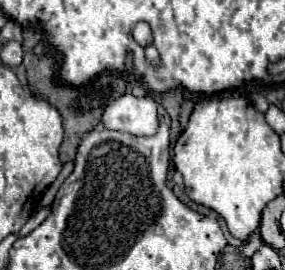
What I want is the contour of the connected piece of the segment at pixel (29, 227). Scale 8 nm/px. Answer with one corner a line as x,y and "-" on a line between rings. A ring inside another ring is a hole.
46,206
46,208
42,208
42,210
38,210
34,216
30,216
28,218
28,222
22,226
22,230
20,230
20,236
26,236
26,234
30,234
36,226
40,226
44,220
46,220
46,216
50,214
50,206

